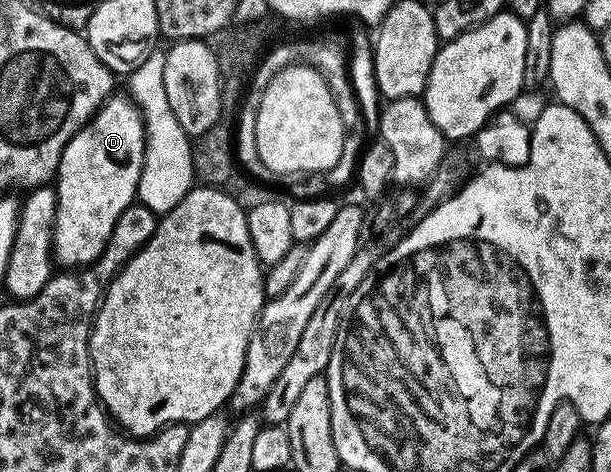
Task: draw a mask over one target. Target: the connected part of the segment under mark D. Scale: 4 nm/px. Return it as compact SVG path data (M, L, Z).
M115 93L102 104L102 108L91 117L68 141L58 162L56 190L56 221L54 222L54 249L52 258L62 269L86 269L98 262L100 253L116 229L116 221L124 209L135 202L138 182L146 156L146 127L142 124L142 112L126 93Z

